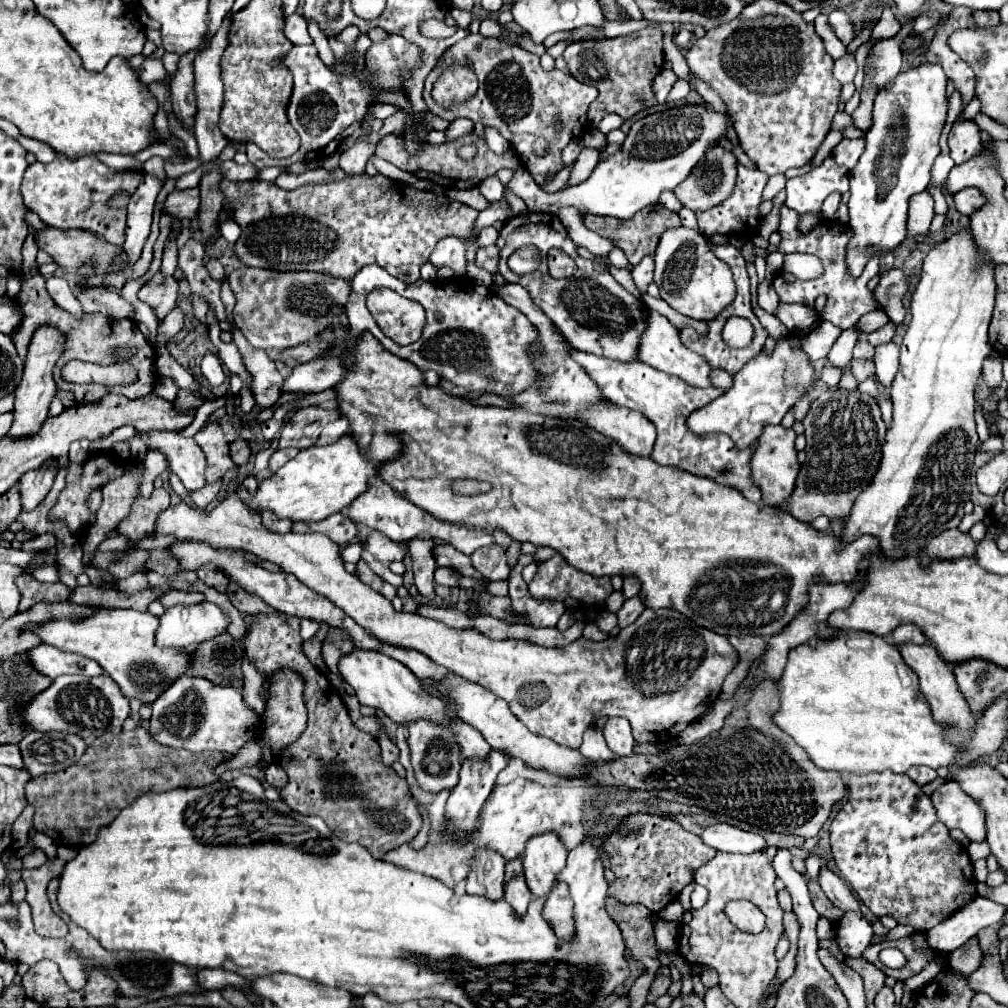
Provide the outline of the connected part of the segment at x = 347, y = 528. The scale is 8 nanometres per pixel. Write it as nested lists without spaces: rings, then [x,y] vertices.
[[[343,513],[329,515],[329,519],[323,519],[321,523],[293,523],[291,531],[319,531],[331,541],[351,541],[357,535],[355,523]]]

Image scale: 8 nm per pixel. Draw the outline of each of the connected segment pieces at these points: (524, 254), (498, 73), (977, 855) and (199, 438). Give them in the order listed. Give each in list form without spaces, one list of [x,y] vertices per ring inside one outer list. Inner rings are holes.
[[[531,245],[517,249],[517,251],[507,259],[509,269],[511,269],[513,273],[517,273],[517,275],[529,275],[529,273],[537,271],[539,263],[541,263],[541,255],[539,255],[539,251],[537,251],[535,247],[531,247]]]
[[[481,33],[460,40],[446,49],[442,57],[447,69],[451,67],[452,62],[471,69],[479,79],[479,93],[469,103],[459,105],[451,111],[443,111],[431,99],[432,87],[443,70],[432,70],[425,80],[423,89],[423,99],[427,109],[447,121],[455,121],[457,117],[467,117],[473,123],[483,123],[485,127],[497,129],[517,151],[521,163],[533,175],[533,179],[539,185],[549,183],[555,177],[555,173],[563,167],[561,161],[563,147],[571,139],[583,137],[583,133],[587,131],[587,109],[589,103],[597,97],[597,89],[593,85],[577,81],[573,75],[563,73],[559,69],[543,71],[537,55],[517,45],[509,45],[505,39],[491,39],[483,37]],[[557,115],[563,119],[563,131],[559,139],[555,137],[555,127],[553,127],[553,119]],[[539,137],[545,137],[545,141],[549,143],[549,153],[543,157],[533,153],[533,143]]]
[[[981,841],[981,843],[971,843],[967,847],[967,853],[971,857],[971,861],[977,861],[977,859],[985,859],[991,851],[989,851],[989,843],[987,841]]]
[[[219,421],[205,423],[195,433],[193,439],[203,449],[205,459],[207,459],[207,471],[205,471],[207,483],[221,479],[231,467],[235,467],[235,463],[229,457],[229,447],[227,447],[227,441],[225,441],[225,435],[223,435]]]

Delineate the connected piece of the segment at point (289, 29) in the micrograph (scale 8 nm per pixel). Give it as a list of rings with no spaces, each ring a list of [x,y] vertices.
[[[289,15],[285,19],[285,37],[293,43],[293,45],[311,45],[311,37],[307,33],[307,21],[303,15]]]

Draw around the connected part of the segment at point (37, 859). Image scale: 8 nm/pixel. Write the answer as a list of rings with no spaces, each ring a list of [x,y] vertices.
[[[35,849],[33,853],[29,853],[29,855],[25,855],[23,857],[23,867],[41,867],[41,865],[45,865],[49,859],[47,859],[47,855],[41,851],[41,849]]]

